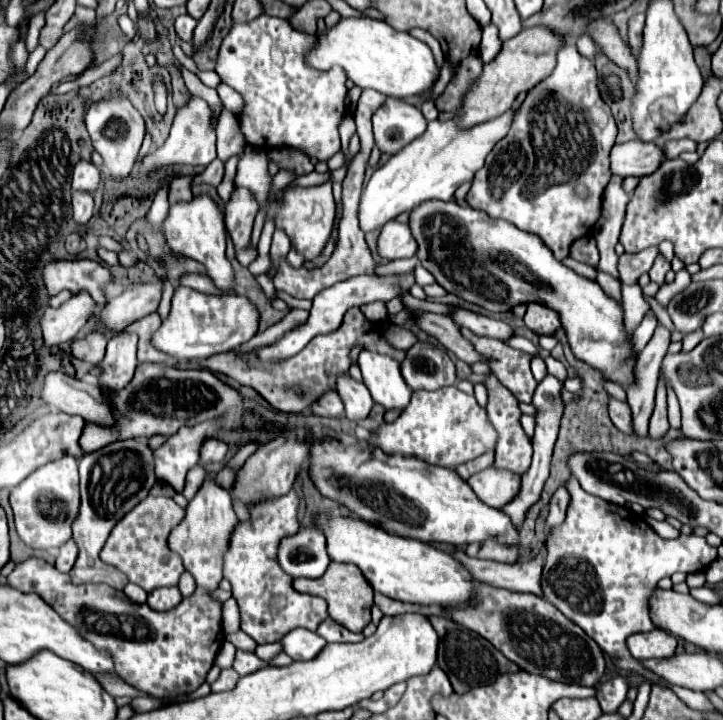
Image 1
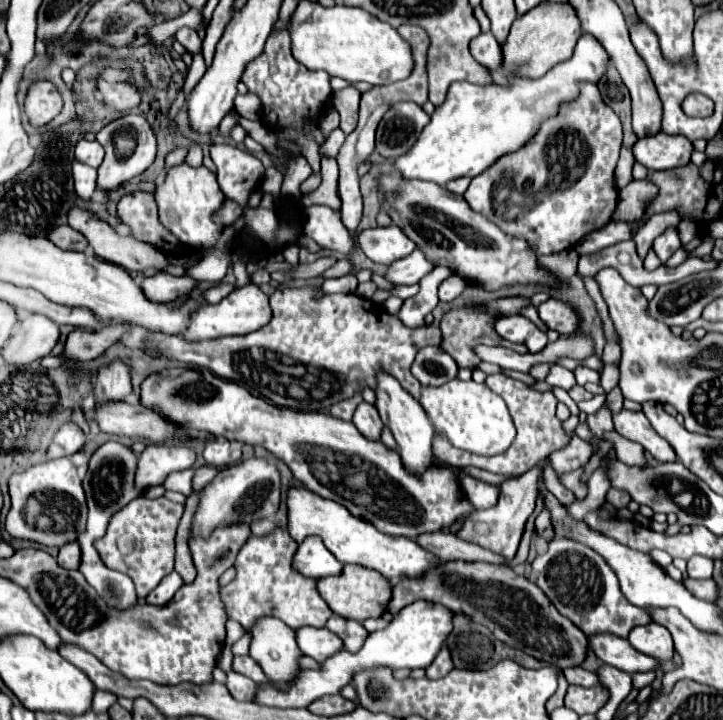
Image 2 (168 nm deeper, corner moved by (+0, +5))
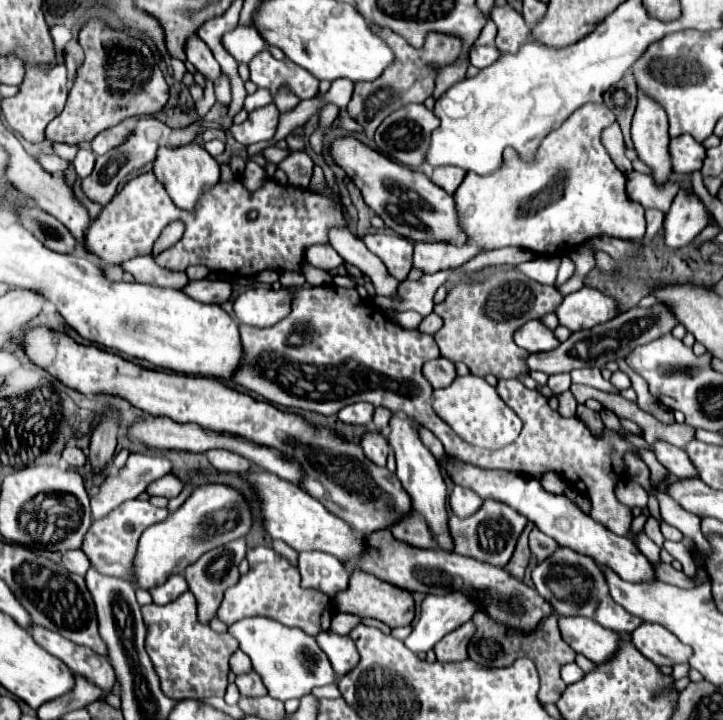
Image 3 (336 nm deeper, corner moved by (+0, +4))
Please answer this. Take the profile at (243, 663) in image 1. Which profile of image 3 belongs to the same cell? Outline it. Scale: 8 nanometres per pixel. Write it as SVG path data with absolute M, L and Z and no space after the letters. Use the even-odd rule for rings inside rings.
M254 671L246 673L246 675L238 675L236 685L238 685L242 697L264 697L266 695L266 687L262 685L260 677Z

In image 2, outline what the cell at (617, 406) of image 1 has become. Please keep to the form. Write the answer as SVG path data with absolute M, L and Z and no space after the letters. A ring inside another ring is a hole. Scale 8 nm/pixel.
M622 408L620 412L614 414L614 428L616 428L616 432L620 436L624 436L624 438L628 438L632 442L638 442L656 460L660 460L660 462L676 460L674 450L670 448L670 444L664 438L660 438L652 430L652 426L646 420L644 412L632 412L632 410Z

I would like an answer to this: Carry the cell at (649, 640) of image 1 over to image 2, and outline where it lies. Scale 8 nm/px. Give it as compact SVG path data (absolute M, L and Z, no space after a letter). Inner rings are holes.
M656 622L634 628L630 632L628 640L638 652L644 652L644 654L648 654L660 662L666 662L672 658L672 652L674 652L672 636L670 636L668 628L664 628Z

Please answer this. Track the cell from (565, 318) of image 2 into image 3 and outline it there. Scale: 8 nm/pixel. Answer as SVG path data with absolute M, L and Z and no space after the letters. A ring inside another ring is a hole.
M582 287L580 291L566 295L564 303L556 309L560 325L572 331L582 331L606 323L618 313L620 303L594 287Z

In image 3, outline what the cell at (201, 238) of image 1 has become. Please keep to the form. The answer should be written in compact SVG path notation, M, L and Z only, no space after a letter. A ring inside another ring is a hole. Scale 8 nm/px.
M196 141L182 147L162 147L154 159L154 175L166 185L168 195L180 209L194 209L204 185L214 185L220 179L220 165Z

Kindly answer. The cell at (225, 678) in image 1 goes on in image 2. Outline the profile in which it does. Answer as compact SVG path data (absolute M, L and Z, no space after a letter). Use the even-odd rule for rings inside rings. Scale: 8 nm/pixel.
M228 670L226 672L226 688L236 700L250 700L254 696L256 682L234 670Z

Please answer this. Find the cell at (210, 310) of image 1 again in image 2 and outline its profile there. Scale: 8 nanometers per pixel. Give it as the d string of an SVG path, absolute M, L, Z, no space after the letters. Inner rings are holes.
M250 282L250 284L230 292L218 304L198 304L198 308L194 312L190 312L188 328L180 332L180 338L184 338L186 342L202 342L202 340L214 340L214 338L222 338L222 336L250 334L250 332L262 328L266 322L270 322L270 318L272 318L272 310L268 306L268 296L256 284Z

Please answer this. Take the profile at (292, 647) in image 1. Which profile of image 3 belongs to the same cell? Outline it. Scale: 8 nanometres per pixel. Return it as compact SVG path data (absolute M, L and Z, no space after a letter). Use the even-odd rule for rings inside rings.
M322 631L316 635L316 639L338 677L346 675L350 669L354 669L354 665L358 665L358 649L350 637L342 637L334 631Z

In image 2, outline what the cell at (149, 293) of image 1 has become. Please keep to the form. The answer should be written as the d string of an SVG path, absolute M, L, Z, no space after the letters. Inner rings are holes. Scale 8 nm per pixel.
M158 272L150 278L144 278L140 282L140 288L148 300L154 300L158 304L176 300L180 294L188 294L194 288L196 280L188 276L170 276L166 272Z

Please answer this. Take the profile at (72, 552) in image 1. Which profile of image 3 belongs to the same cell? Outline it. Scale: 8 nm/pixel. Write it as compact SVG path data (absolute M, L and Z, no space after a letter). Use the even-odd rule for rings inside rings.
M72 549L72 551L66 551L62 555L62 565L70 571L70 573L78 573L78 575L86 575L86 571L90 569L90 561L88 557L82 553L82 549Z

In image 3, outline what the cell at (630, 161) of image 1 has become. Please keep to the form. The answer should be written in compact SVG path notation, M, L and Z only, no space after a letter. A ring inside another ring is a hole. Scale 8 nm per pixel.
M690 135L670 139L670 157L676 173L694 173L702 169L706 149Z

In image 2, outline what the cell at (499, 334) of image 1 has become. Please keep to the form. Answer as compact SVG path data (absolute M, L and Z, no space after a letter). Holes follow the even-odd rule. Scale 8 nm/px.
M524 316L496 318L494 320L494 330L498 332L498 336L502 336L508 342L526 344L530 352L540 352L548 344L546 334L542 330L538 330L536 324L532 324Z

